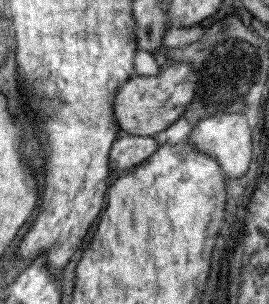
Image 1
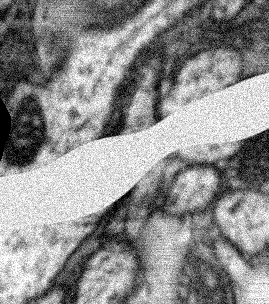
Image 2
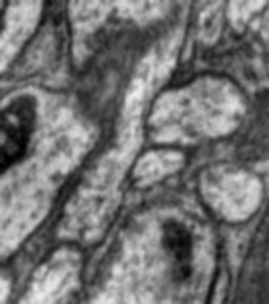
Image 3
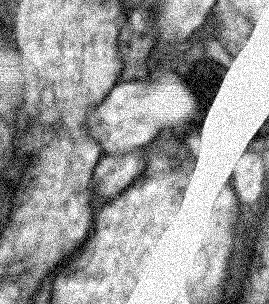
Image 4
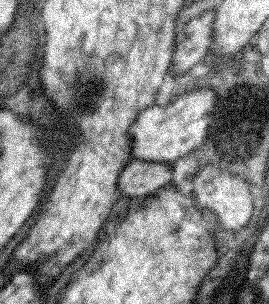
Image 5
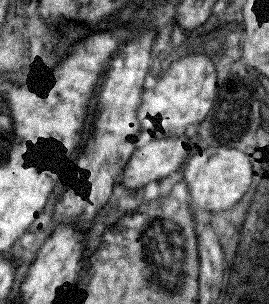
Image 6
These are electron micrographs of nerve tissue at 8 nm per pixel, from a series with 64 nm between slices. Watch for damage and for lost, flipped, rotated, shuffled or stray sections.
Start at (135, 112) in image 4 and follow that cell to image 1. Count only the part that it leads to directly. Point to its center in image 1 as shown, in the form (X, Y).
(145, 110)

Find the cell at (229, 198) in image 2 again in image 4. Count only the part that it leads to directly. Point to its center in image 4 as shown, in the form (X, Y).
(246, 167)

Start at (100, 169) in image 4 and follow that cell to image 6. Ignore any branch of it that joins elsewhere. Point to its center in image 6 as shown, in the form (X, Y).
(161, 158)

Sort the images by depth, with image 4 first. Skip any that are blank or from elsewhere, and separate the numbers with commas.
4, 1, 5, 3, 6, 2

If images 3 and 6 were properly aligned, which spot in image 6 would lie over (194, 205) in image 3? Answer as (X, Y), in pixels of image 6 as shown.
(186, 199)

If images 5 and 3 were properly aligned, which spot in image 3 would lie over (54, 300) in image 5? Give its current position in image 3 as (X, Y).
(80, 292)

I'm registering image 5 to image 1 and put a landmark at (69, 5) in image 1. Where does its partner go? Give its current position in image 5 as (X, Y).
(107, 28)

